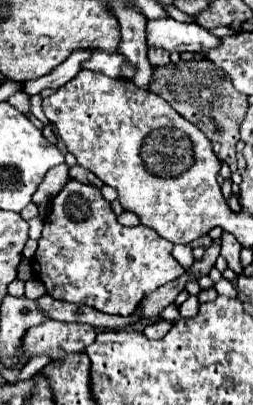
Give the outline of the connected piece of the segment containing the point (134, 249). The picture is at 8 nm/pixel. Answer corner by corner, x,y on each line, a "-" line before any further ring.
70,179
52,199
52,211
44,217
32,269
54,299
90,305
102,313
132,315
144,293
186,273
172,257
172,249
174,243
158,237
150,227
120,225
98,187

